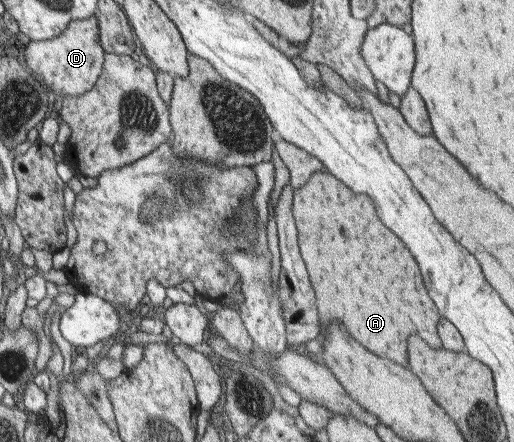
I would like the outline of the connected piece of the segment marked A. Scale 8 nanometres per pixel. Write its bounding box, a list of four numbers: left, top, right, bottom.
[292,171,442,365]

